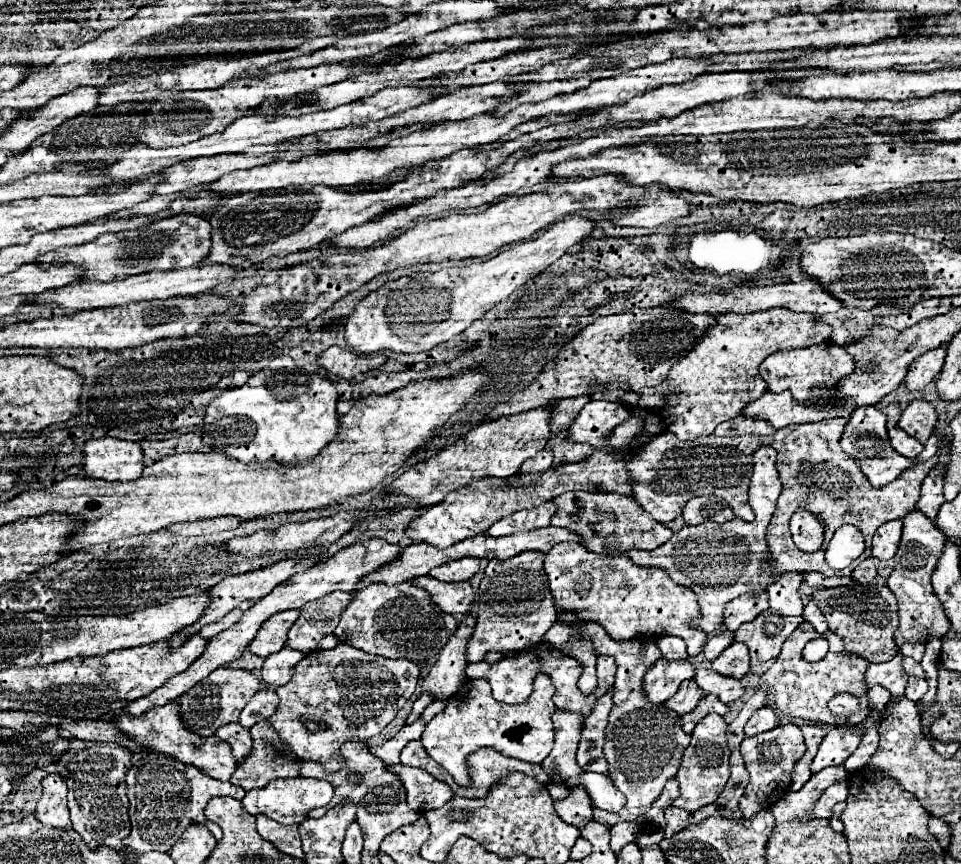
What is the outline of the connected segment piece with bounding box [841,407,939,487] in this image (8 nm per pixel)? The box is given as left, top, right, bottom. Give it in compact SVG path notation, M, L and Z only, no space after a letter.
M859 407L851 413L851 417L847 419L847 425L845 425L845 431L843 431L843 437L841 437L841 447L859 463L861 471L867 475L867 479L871 481L873 487L883 487L887 483L891 483L893 479L899 477L899 473L911 465L915 465L917 461L925 461L925 459L931 459L937 449L939 449L939 439L937 435L933 433L927 443L925 443L925 449L921 451L921 455L917 459L911 459L911 461L903 461L903 455L899 455L889 439L887 439L887 427L885 427L885 421L887 417L875 409L875 407Z

